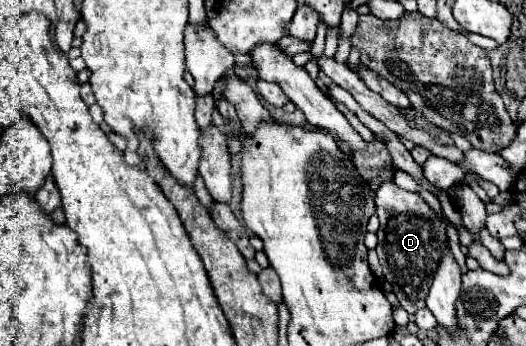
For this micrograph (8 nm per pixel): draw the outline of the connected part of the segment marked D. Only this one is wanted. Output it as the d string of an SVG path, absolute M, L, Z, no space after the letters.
M383 181L375 191L375 207L379 217L379 245L377 255L383 265L383 277L393 285L393 293L399 299L399 305L407 313L415 313L417 309L425 307L427 287L433 279L433 273L445 255L443 243L447 241L445 227L447 223L437 219L437 215L429 209L429 205L417 195L397 187L393 181Z

